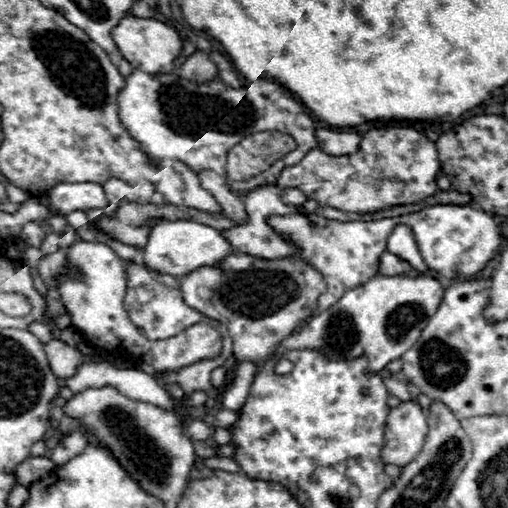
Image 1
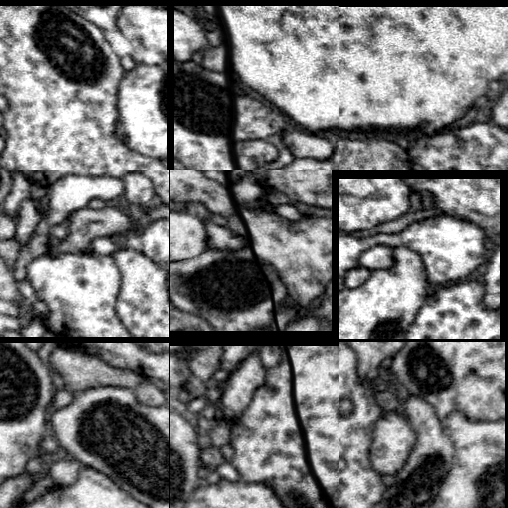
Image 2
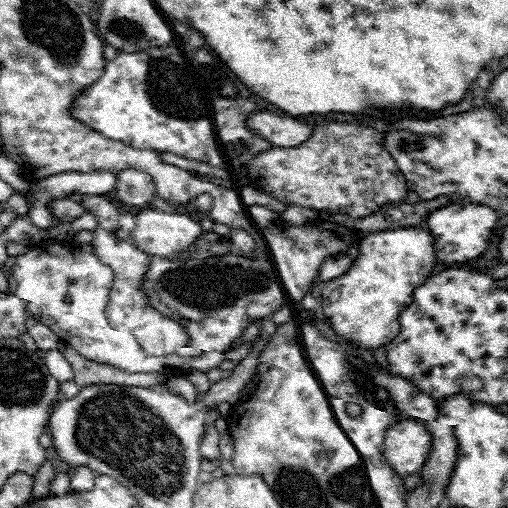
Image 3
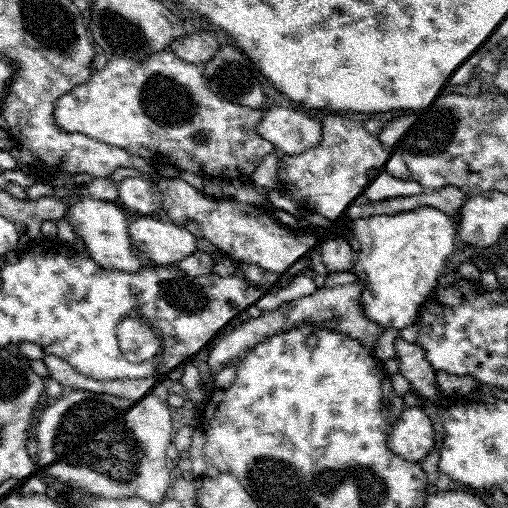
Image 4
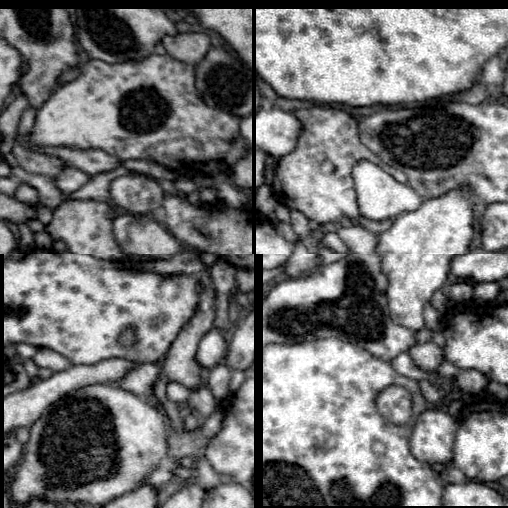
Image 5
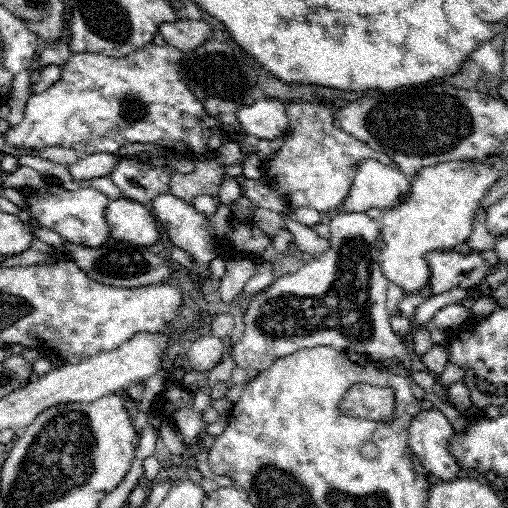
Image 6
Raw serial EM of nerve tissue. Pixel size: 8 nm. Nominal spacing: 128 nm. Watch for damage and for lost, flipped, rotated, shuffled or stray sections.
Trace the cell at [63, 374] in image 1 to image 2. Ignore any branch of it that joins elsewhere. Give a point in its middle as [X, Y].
[77, 375]

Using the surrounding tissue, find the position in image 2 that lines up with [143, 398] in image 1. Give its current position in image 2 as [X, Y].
[145, 404]

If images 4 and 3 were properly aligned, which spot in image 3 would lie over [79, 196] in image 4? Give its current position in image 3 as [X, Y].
[75, 189]

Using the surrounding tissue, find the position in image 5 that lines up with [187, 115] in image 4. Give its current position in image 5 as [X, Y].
[182, 119]

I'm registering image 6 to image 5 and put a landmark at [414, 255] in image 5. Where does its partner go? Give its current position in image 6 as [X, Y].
[406, 258]

